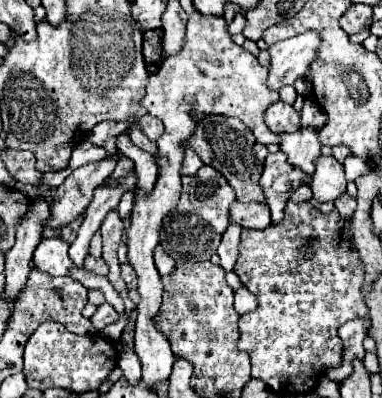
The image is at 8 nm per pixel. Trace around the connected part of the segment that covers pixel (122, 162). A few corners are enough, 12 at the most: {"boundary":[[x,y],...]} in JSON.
{"boundary":[[119,155],[117,169],[111,179],[127,175],[133,169],[133,161]]}

